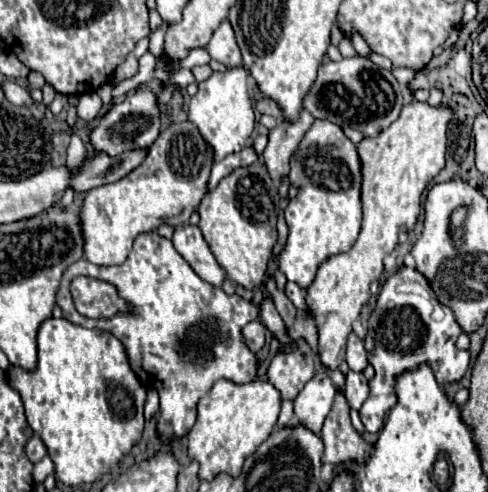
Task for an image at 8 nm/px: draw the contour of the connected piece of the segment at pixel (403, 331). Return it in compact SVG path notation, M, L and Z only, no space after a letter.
M400 266L382 286L380 294L378 294L378 304L370 316L370 326L368 326L368 334L364 338L366 342L366 350L368 350L368 362L374 366L376 374L370 380L370 396L366 398L366 402L360 408L360 420L364 424L364 428L368 432L378 432L384 424L386 412L396 404L396 392L394 392L394 378L404 372L404 370L412 370L414 366L418 366L420 362L430 362L436 374L436 380L440 384L444 382L458 382L470 364L470 352L468 350L458 350L456 348L456 340L462 334L460 326L454 320L454 314L450 312L448 306L442 306L436 298L436 294L432 292L428 280L424 274L420 274L416 268L408 268L408 266Z

